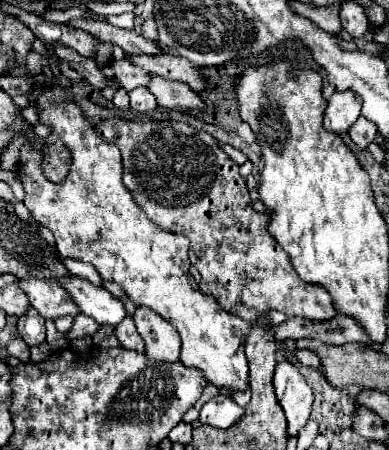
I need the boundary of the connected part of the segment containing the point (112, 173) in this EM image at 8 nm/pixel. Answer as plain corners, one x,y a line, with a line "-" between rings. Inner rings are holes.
30,86
26,96
32,100
34,92
36,100
30,102
30,106
38,110
40,124
52,130
44,144
64,142
72,154
72,164
68,176
54,184
44,178
42,172
44,152
26,142
20,148
18,174
26,190
26,208
36,222
54,234
60,256
92,264
102,280
120,284
136,306
146,306
168,320
182,338
180,362
184,366
202,370
204,378
218,388
248,388
248,362
242,348
252,324
222,310
220,304
214,302
216,298
200,294
190,276
188,238
158,228
146,218
140,206
136,206
136,200
128,194
128,188
122,182
124,168
120,150
112,148
112,144
96,134
94,124
84,116
66,86

